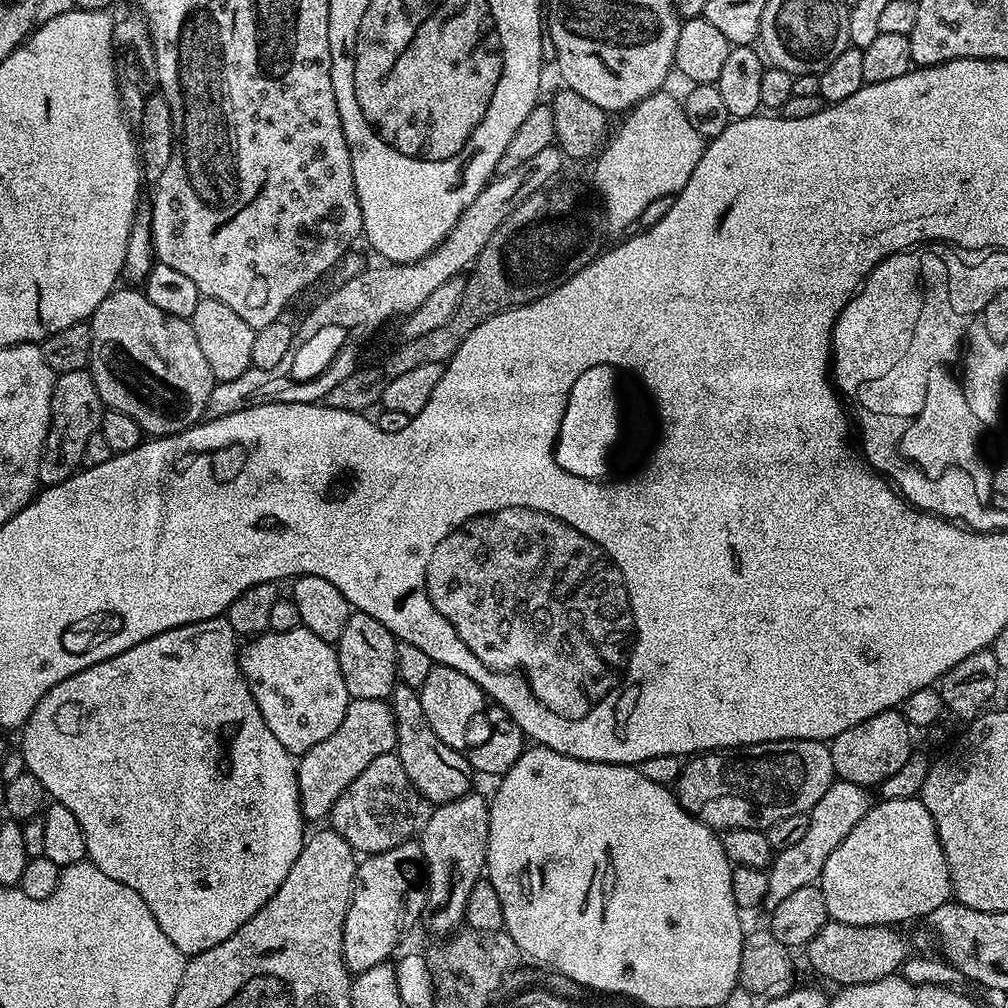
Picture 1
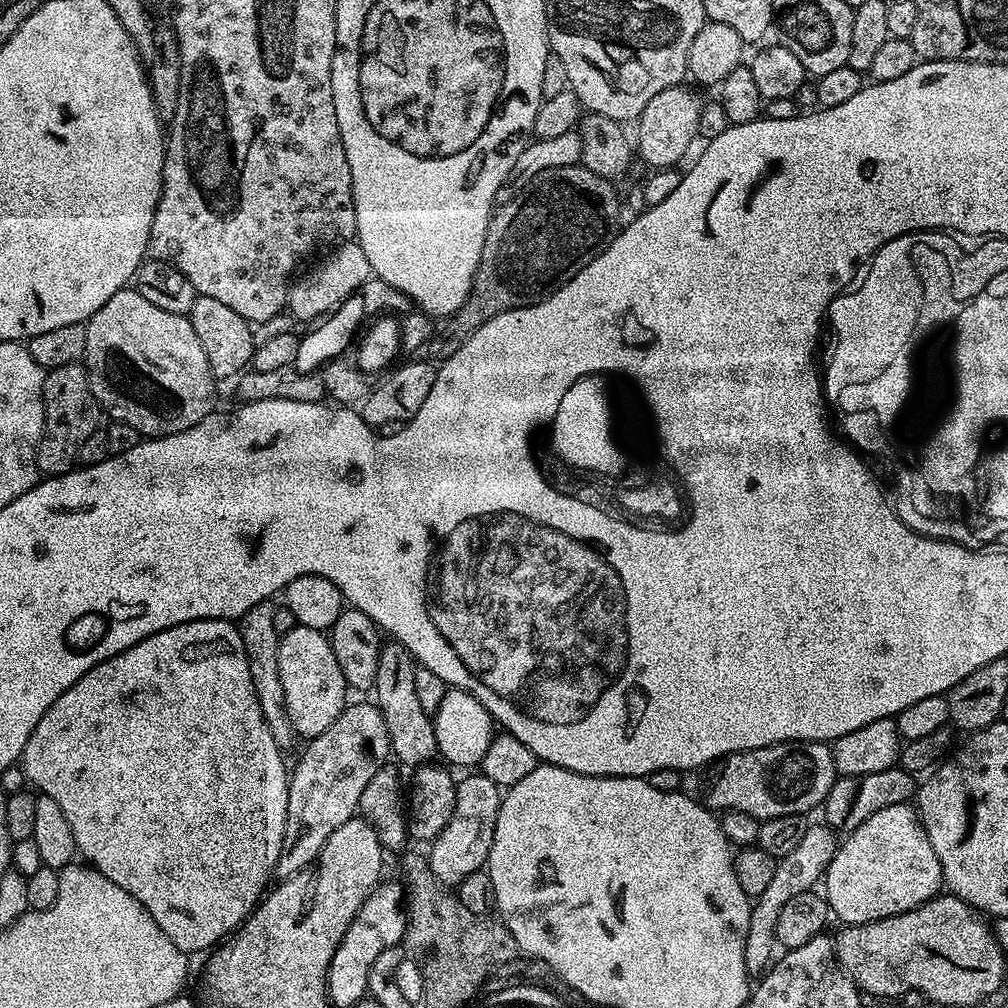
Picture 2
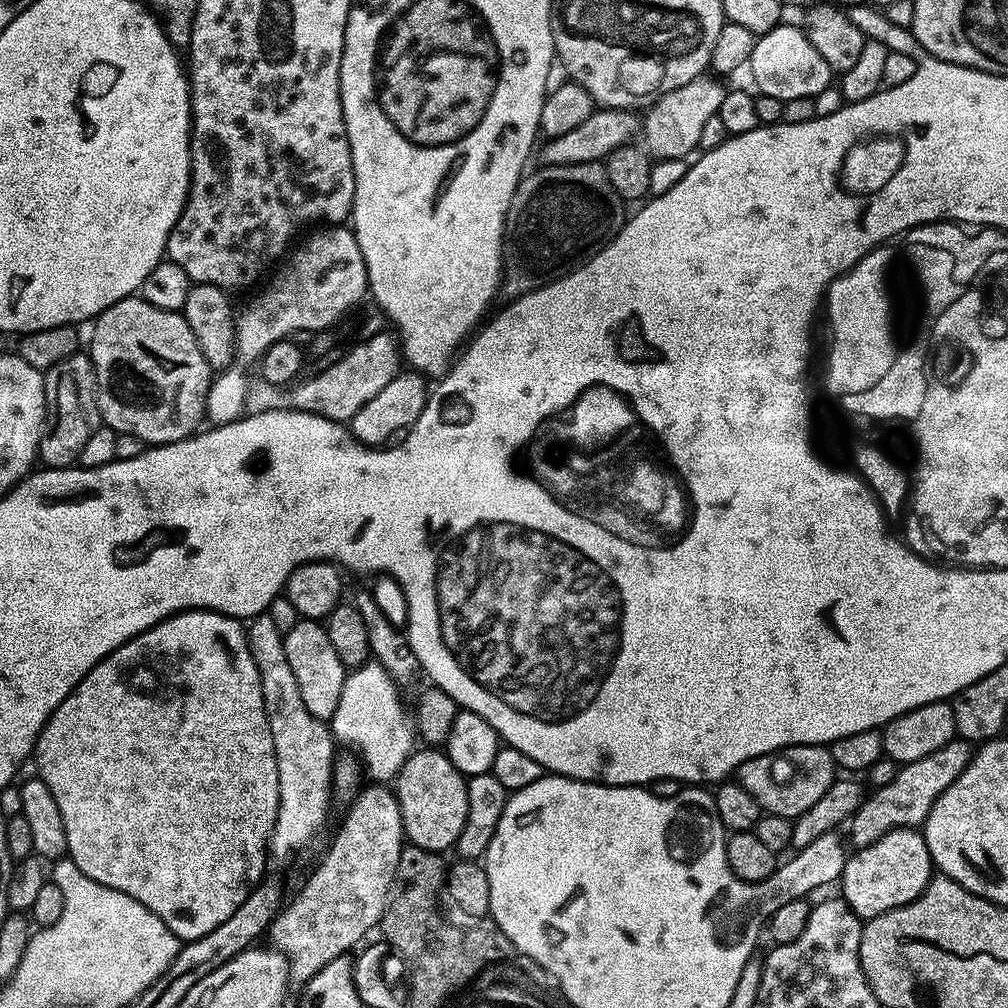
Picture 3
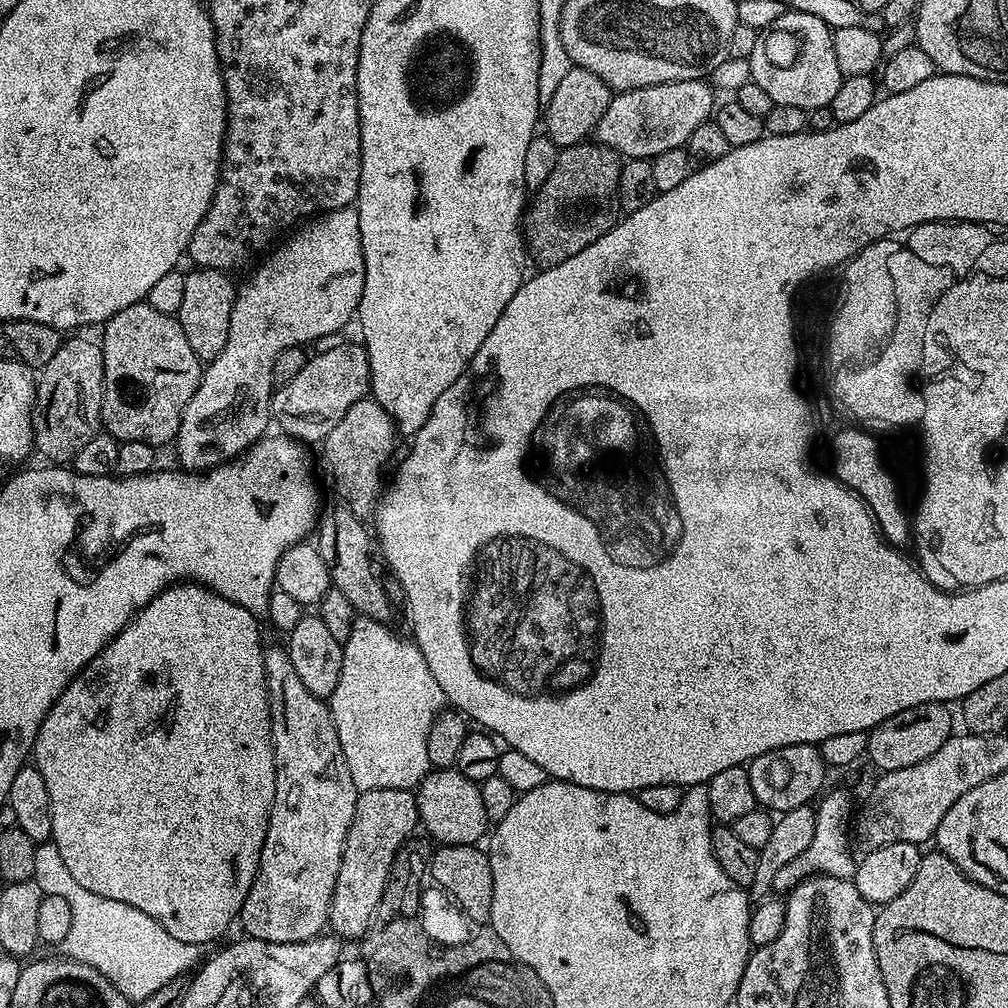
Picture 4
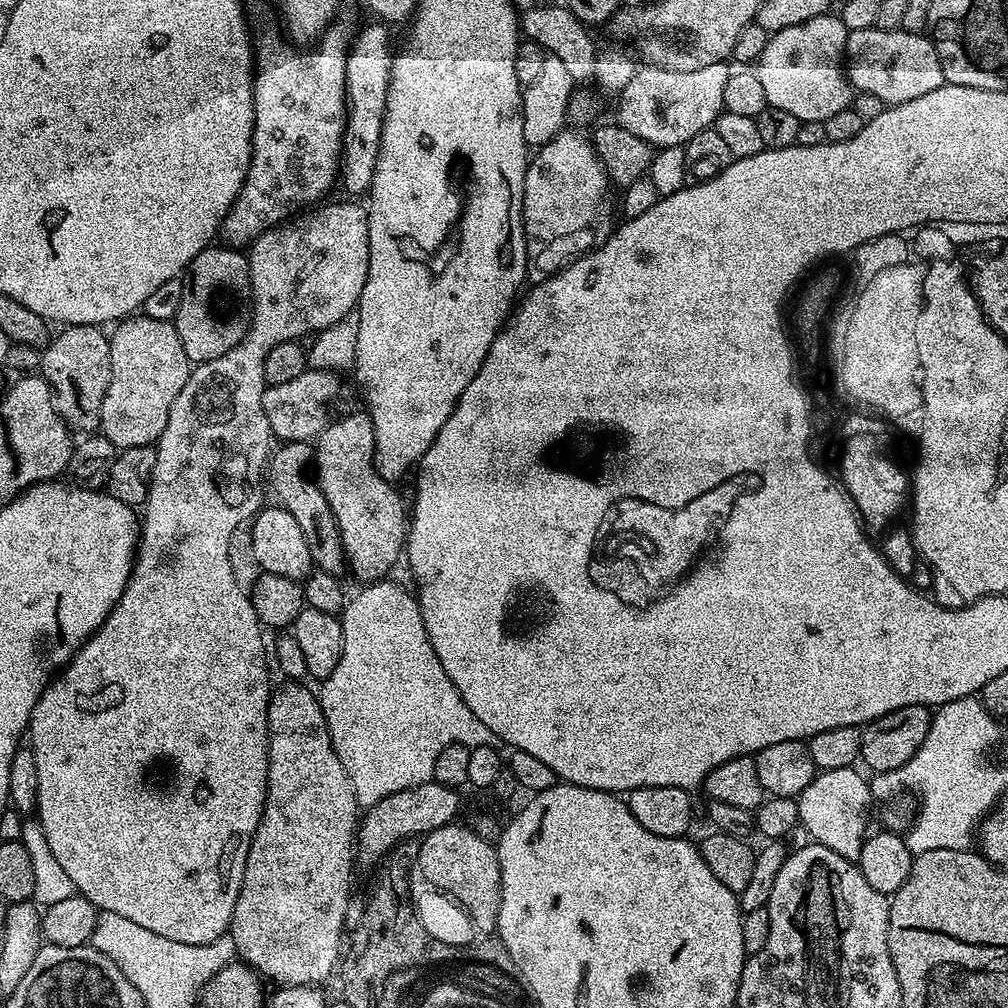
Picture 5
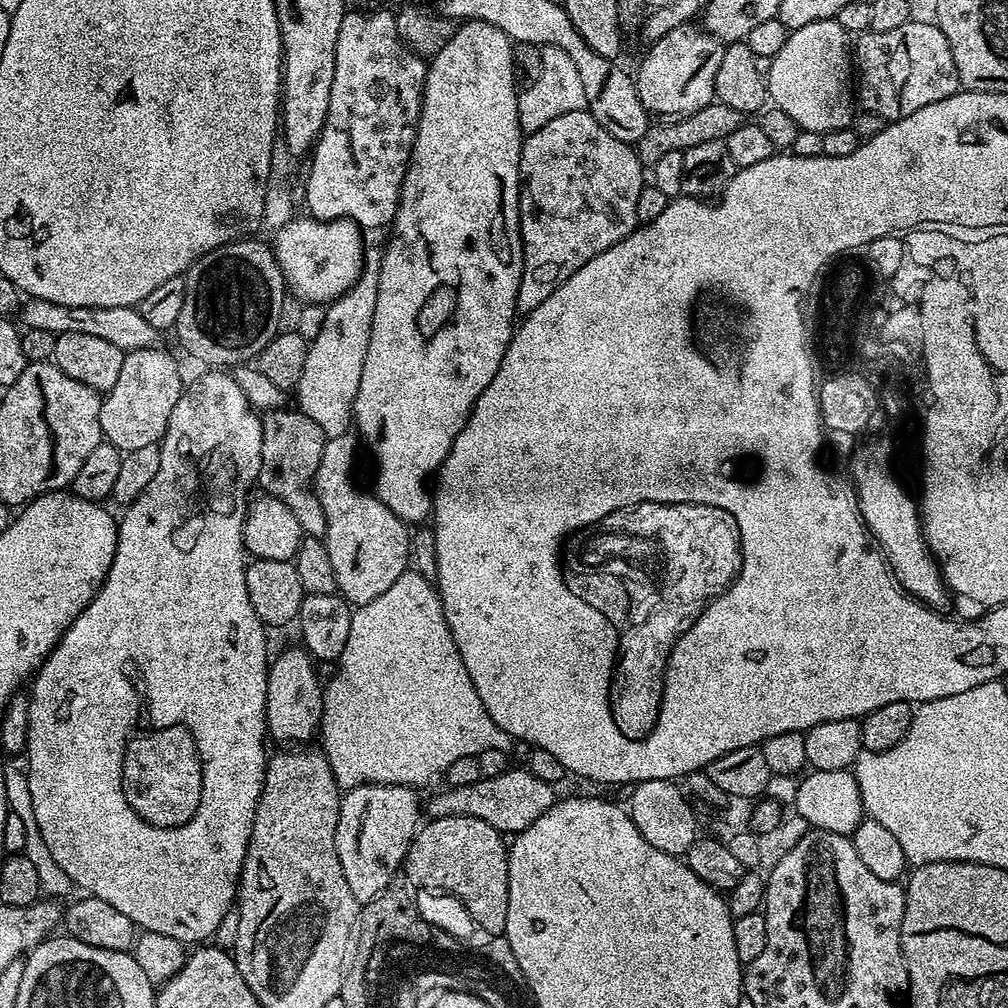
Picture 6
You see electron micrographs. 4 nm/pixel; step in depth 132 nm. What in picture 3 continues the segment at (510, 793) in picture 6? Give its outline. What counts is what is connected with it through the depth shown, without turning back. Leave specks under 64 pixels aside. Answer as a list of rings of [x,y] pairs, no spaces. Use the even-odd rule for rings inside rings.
[[[380,782],[369,783],[361,787],[345,812],[348,813],[345,814],[328,853],[309,874],[308,881],[300,888],[300,893],[289,905],[287,903],[277,912],[270,929],[271,947],[287,958],[288,979],[296,986],[303,986],[307,980],[314,978],[314,974],[318,974],[318,970],[322,970],[326,962],[334,962],[334,958],[351,953],[351,948],[355,949],[361,943],[359,940],[372,927],[375,929],[379,925],[384,917],[384,907],[390,899],[388,887],[392,883],[395,885],[398,880],[397,872],[402,863],[400,855],[404,852],[404,846],[406,847],[406,839],[395,791]]]

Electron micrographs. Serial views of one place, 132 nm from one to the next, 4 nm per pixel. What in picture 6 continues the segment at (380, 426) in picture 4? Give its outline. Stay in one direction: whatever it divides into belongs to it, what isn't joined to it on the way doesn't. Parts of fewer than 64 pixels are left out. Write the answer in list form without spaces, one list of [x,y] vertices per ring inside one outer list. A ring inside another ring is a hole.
[[[349,434],[338,438],[327,438],[324,442],[324,450],[320,465],[316,471],[316,483],[314,491],[316,497],[322,502],[322,510],[326,514],[326,530],[323,542],[330,554],[330,563],[334,566],[334,578],[339,595],[343,596],[349,604],[359,606],[366,602],[374,602],[378,594],[383,594],[398,582],[403,572],[409,571],[409,525],[400,520],[380,501],[371,491],[363,492],[352,481],[352,467],[356,464],[355,435]]]

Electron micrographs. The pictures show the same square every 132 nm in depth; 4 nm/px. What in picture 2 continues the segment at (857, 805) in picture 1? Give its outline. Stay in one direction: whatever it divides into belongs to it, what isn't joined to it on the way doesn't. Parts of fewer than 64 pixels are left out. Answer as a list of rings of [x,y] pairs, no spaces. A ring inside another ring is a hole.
[[[814,822],[808,826],[805,837],[798,842],[797,849],[777,861],[773,881],[755,899],[751,910],[746,949],[743,954],[743,957],[746,958],[746,970],[749,974],[763,973],[773,963],[774,955],[772,956],[772,954],[777,947],[776,928],[779,911],[795,895],[811,891],[821,881],[837,847],[838,840],[835,831],[823,823],[817,822],[815,824]]]

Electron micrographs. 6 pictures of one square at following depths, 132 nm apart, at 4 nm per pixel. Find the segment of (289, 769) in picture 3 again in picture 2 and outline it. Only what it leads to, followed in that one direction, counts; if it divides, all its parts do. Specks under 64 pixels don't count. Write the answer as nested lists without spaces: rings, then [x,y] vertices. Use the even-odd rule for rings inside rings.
[[[265,602],[246,610],[246,614],[238,621],[242,646],[246,650],[246,662],[250,662],[250,678],[254,678],[254,694],[258,694],[258,702],[262,706],[262,714],[270,726],[270,734],[274,734],[274,742],[281,750],[288,750],[298,740],[292,728],[290,718],[286,714],[284,695],[282,694],[282,678],[278,678],[278,650],[280,638],[278,630],[274,630],[274,610],[277,605]]]

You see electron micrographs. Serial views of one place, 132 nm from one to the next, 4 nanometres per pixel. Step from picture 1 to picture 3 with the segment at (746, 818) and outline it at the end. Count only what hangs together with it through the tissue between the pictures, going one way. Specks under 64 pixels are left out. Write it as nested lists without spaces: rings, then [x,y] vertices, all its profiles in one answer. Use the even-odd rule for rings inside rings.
[[[799,744],[793,748],[781,748],[768,756],[750,758],[738,769],[738,783],[760,803],[765,813],[795,818],[810,810],[810,806],[814,806],[814,802],[826,794],[837,772],[832,753],[827,747]]]

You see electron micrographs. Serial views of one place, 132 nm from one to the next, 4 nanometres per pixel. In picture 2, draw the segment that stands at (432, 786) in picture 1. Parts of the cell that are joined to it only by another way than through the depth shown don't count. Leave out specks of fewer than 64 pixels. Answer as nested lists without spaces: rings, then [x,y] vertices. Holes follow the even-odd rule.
[[[384,642],[378,654],[378,674],[374,685],[374,703],[386,722],[388,746],[393,757],[397,756],[404,764],[423,765],[437,759],[436,739],[434,738],[433,717],[422,710],[418,693],[414,690],[414,674],[417,663],[402,645]]]

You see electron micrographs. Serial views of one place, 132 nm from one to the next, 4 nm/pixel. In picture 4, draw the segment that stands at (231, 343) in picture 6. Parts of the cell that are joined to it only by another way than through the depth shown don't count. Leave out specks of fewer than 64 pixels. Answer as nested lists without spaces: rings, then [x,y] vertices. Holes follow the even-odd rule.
[[[193,267],[185,275],[184,288],[182,297],[182,310],[178,314],[180,325],[182,326],[182,334],[186,334],[186,342],[190,342],[190,350],[194,350],[194,354],[202,362],[212,360],[218,354],[222,354],[222,350],[226,346],[226,338],[230,334],[230,310],[234,310],[234,302],[236,301],[237,285],[232,285],[232,276],[226,272],[219,272],[213,268],[197,268]]]

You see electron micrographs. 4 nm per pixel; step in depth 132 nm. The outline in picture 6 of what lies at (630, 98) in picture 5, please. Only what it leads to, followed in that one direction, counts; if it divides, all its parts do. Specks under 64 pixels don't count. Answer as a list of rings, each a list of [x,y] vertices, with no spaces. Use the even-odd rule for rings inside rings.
[[[689,22],[670,30],[664,37],[651,41],[650,49],[640,64],[640,69],[634,72],[638,98],[642,98],[642,106],[647,110],[649,117],[664,116],[660,118],[679,118],[689,116],[713,103],[716,91],[714,78],[718,78],[718,65],[722,62],[725,45],[703,27]]]

